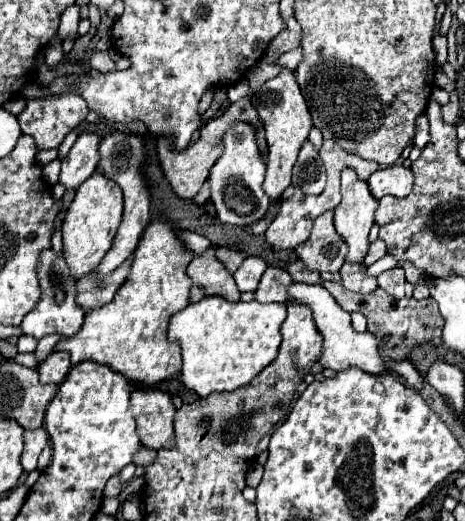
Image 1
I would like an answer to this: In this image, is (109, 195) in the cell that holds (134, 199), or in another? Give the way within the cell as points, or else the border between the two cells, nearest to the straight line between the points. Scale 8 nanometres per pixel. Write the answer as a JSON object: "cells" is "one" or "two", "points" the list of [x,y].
{"cells":"two","points":[[91,273],[99,265],[108,248],[111,248],[117,229],[121,224],[124,203],[119,185],[112,179],[109,179],[102,171],[98,170]]}

